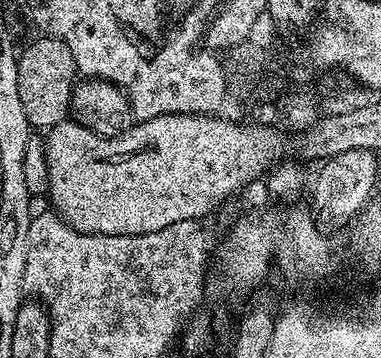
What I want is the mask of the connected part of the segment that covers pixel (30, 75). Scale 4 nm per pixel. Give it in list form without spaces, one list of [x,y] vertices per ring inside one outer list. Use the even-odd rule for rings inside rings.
[[[47,35],[37,36],[37,41],[32,41],[18,53],[16,70],[18,71],[18,99],[22,99],[22,111],[26,115],[29,126],[47,131],[53,125],[69,120],[72,108],[72,90],[78,84],[78,70],[74,55],[70,55],[70,47],[62,43],[60,37],[49,37]]]

